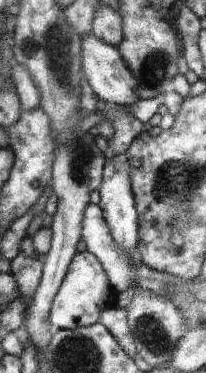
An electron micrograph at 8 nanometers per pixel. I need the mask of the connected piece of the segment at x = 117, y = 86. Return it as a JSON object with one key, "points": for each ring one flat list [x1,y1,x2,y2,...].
{"points":[[92,34,82,38,81,50,81,70,100,100,105,103,128,107,141,99,138,91,139,84,136,78,132,78,128,68,124,66,124,62,122,62,122,58,120,58,114,45,106,44,106,42,102,42,101,38,96,38]]}

